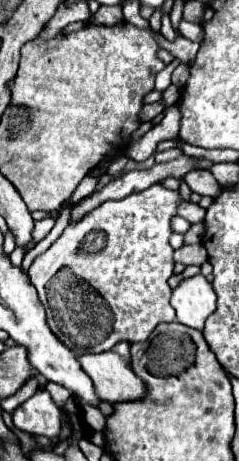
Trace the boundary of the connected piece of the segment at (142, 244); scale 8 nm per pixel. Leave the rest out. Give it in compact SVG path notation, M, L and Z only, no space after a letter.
M161 185L127 195L127 199L107 201L87 213L79 223L71 223L63 235L29 267L31 283L47 311L51 331L77 355L101 353L119 341L147 341L159 323L175 321L175 309L169 303L171 287L167 279L173 275L173 247L169 245L171 217L177 213L179 191Z

